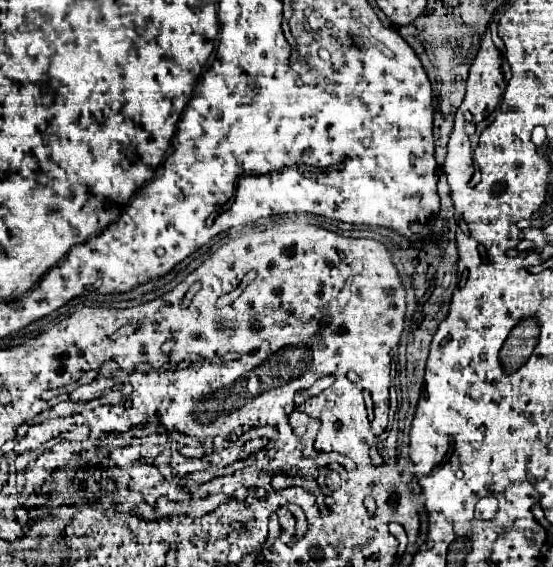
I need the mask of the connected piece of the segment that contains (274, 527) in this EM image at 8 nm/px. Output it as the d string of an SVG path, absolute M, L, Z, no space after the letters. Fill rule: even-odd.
M273 514L273 516L270 516L268 528L269 528L268 549L271 549L276 538L281 534L281 526L276 514Z

